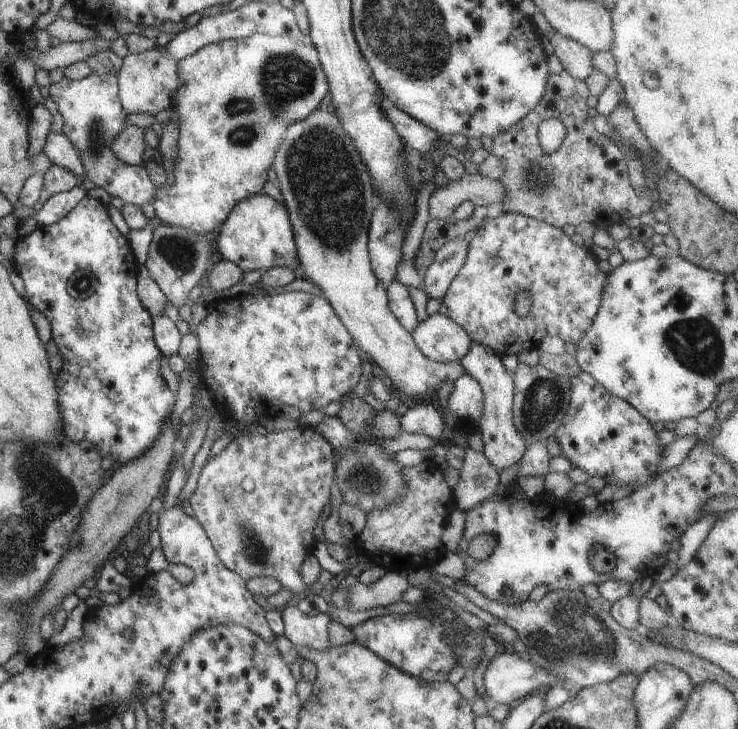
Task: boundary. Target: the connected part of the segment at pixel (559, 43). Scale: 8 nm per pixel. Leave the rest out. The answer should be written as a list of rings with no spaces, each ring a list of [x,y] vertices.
[[[536,11],[531,16],[531,20],[535,22],[535,28],[539,30],[539,34],[546,35],[550,39],[553,44],[553,54],[563,64],[564,70],[575,79],[585,81],[595,69],[592,66],[593,52],[576,40],[553,32],[542,11]]]

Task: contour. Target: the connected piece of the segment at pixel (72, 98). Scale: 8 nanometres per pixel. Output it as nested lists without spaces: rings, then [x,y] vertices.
[[[92,73],[90,76],[84,77],[82,80],[73,81],[64,77],[57,83],[52,83],[49,87],[49,94],[56,103],[60,114],[64,118],[63,133],[73,142],[83,160],[86,178],[90,182],[94,182],[96,187],[104,188],[111,197],[117,196],[121,198],[125,204],[133,204],[141,207],[146,202],[152,203],[157,191],[155,186],[148,177],[148,172],[143,165],[129,165],[122,162],[114,156],[114,151],[111,149],[111,144],[116,140],[119,132],[125,127],[125,120],[128,116],[123,109],[120,79],[117,75],[110,73]]]

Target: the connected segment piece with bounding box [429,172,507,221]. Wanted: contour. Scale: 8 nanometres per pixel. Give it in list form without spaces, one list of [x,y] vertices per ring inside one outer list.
[[[464,173],[457,181],[449,181],[444,188],[437,187],[429,198],[429,217],[450,221],[459,204],[470,201],[476,207],[489,207],[503,201],[506,194],[503,182],[482,174]]]

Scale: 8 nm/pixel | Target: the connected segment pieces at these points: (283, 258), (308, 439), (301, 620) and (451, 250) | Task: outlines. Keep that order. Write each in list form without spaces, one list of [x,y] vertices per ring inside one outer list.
[[[265,192],[250,195],[238,202],[221,224],[217,237],[219,251],[224,259],[237,264],[245,273],[251,270],[270,270],[274,267],[299,269],[297,246],[284,203],[272,199]]]
[[[298,426],[294,429],[267,433],[265,436],[248,432],[240,434],[233,439],[213,460],[208,460],[200,471],[196,490],[187,504],[189,512],[197,519],[206,531],[212,546],[216,549],[220,560],[231,571],[237,572],[243,579],[249,581],[254,577],[270,577],[276,579],[287,590],[295,594],[303,594],[309,588],[302,578],[300,567],[306,557],[312,554],[316,539],[314,528],[318,524],[318,518],[324,510],[327,502],[330,502],[330,485],[335,480],[335,460],[333,459],[334,447],[314,428],[310,426]]]
[[[292,605],[281,611],[285,633],[283,634],[296,647],[310,647],[317,651],[331,647],[327,632],[332,622],[328,613],[310,617]]]
[[[470,231],[464,237],[445,242],[436,251],[434,260],[422,277],[422,288],[428,299],[441,299],[446,294],[450,283],[458,276],[458,271],[464,264],[468,245],[474,235],[475,231]]]

